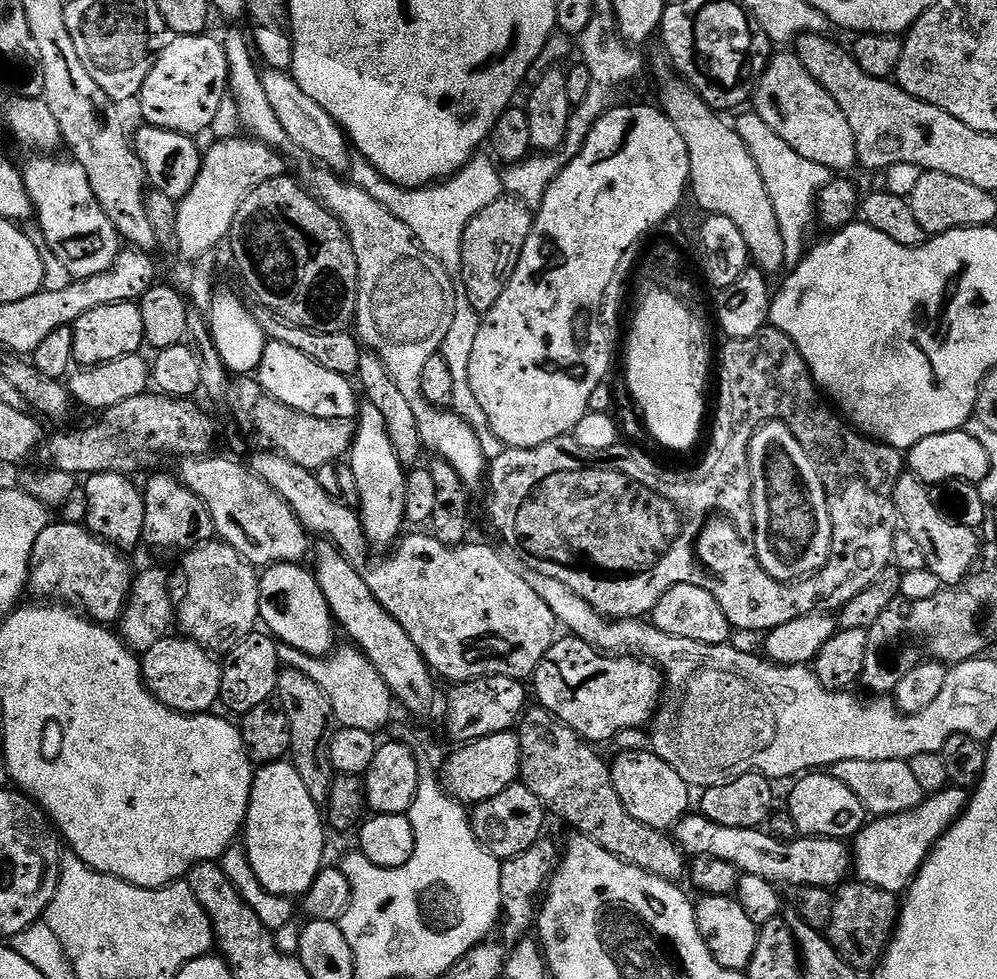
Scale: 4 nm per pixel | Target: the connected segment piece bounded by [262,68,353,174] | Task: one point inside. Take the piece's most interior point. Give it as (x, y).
(312, 130)

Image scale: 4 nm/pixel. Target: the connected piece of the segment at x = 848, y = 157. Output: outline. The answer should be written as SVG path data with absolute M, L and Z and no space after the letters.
M780 50L769 59L768 68L756 85L754 111L786 146L798 150L802 158L826 166L833 174L844 174L847 168L857 167L854 130L850 130L846 114L842 114L838 102L802 66L795 51Z

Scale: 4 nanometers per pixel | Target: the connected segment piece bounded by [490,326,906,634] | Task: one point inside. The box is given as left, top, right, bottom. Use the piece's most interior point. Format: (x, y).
(619, 529)

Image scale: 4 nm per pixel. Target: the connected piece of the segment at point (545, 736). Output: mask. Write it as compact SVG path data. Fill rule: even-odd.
M539 706L529 707L518 725L520 737L520 779L519 783L526 785L543 802L545 809L556 816L561 816L568 824L576 827L575 831L581 836L589 836L602 850L610 850L618 858L622 858L627 864L638 866L650 874L660 876L663 880L679 881L680 875L686 872L686 854L680 849L680 845L668 832L659 832L657 828L646 826L634 818L622 806L622 798L618 798L618 790L614 790L612 781L612 769L609 761L603 760L595 752L593 745L584 737L579 736L570 726L566 726L552 712Z

